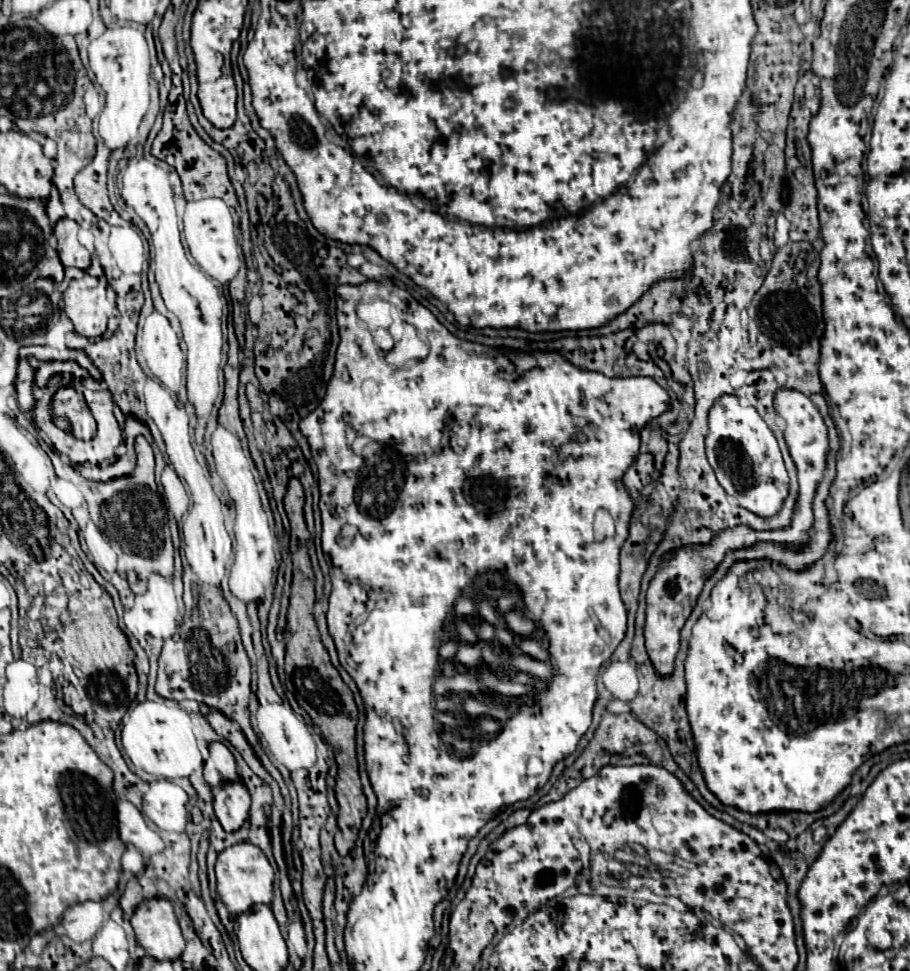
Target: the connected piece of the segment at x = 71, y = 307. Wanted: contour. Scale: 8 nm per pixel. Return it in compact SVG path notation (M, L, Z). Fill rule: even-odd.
M87 273L81 279L71 279L63 293L63 303L65 315L71 319L75 331L85 337L103 335L107 321L115 311L115 303L107 297L105 287Z

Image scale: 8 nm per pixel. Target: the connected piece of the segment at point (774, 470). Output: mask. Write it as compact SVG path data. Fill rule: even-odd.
M721 395L709 411L709 433L705 439L705 449L721 487L731 497L737 497L741 507L763 517L775 515L781 509L781 503L787 497L789 477L777 439L755 407L743 405L735 395Z

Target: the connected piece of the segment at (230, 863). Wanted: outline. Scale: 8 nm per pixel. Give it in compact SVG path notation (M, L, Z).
M249 841L237 843L233 847L227 847L225 851L219 853L217 863L215 863L215 873L217 873L217 893L221 901L225 903L227 911L231 917L241 915L243 911L251 909L257 903L269 905L273 899L273 881L275 881L275 871L263 851L259 847L251 845Z

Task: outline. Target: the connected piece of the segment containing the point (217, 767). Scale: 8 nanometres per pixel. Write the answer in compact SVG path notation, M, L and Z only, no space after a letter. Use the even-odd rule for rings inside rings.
M211 743L209 753L211 755L205 761L203 769L203 777L209 787L221 787L223 783L233 783L239 779L235 757L223 743Z

